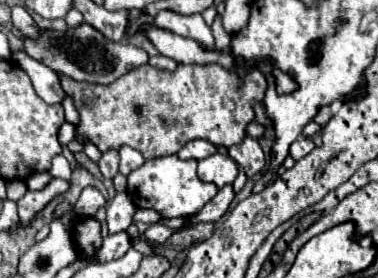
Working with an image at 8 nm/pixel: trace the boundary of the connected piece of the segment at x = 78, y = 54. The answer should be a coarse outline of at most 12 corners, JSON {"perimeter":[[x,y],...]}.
{"perimeter":[[88,23],[42,29],[24,51],[74,81],[108,85],[148,63]]}

